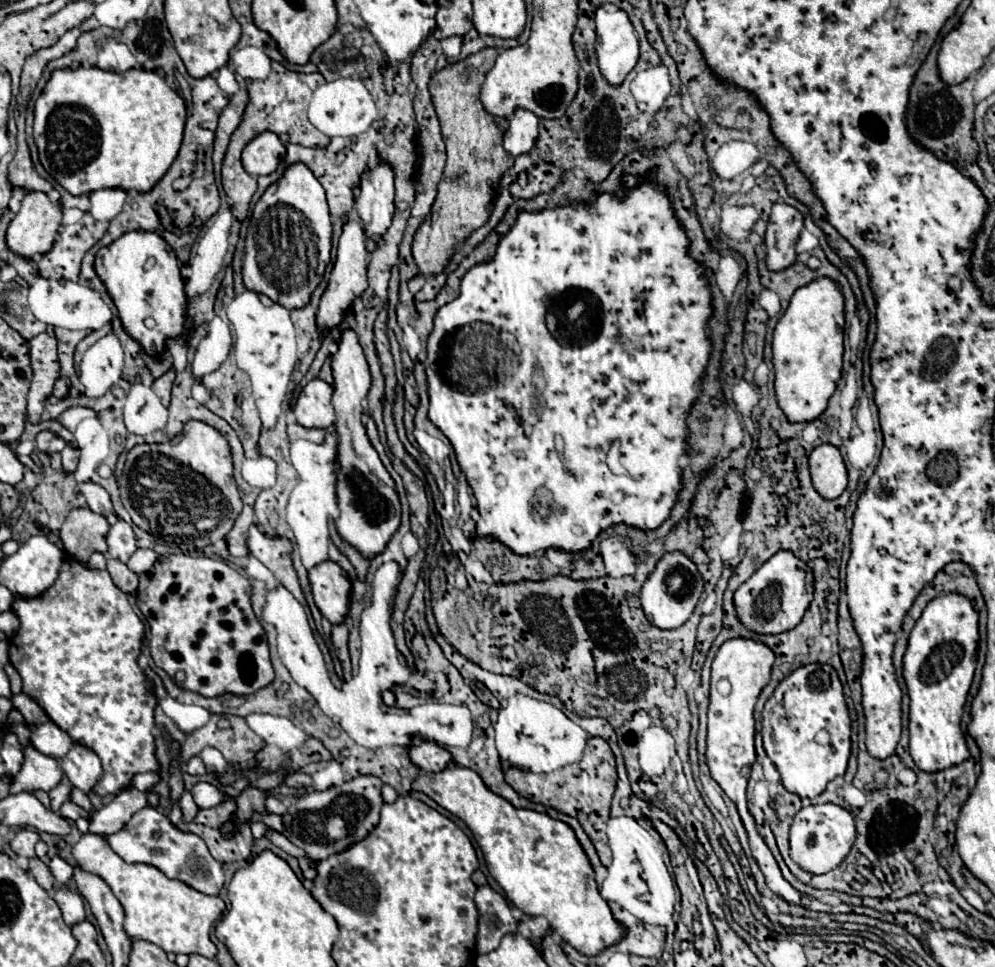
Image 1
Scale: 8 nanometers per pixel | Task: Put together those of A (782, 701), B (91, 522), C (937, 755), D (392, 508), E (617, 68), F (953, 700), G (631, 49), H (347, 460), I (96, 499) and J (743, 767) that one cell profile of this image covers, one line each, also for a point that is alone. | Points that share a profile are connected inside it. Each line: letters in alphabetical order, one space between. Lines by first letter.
A
B
C F
D H
E G
I
J

